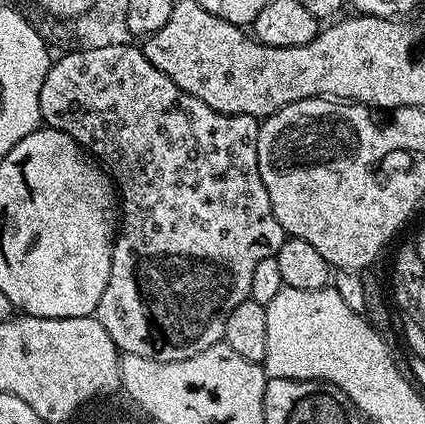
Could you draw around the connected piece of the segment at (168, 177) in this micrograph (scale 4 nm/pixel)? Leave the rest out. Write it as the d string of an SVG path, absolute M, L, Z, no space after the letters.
M123 44L97 49L74 49L75 51L67 52L62 59L54 58L39 94L41 122L46 127L54 127L57 131L67 133L84 147L113 180L119 196L119 230L113 240L111 277L107 277L107 289L103 289L103 297L99 297L95 317L101 322L103 329L107 329L118 351L126 355L147 357L155 361L187 361L187 357L195 357L195 353L203 353L203 349L211 349L211 345L224 340L227 317L231 317L231 309L235 309L235 305L249 298L251 276L259 261L276 259L287 236L283 225L279 225L271 209L267 185L263 185L263 177L259 177L258 120L252 115L219 113L211 109L211 105L203 105L199 97L183 93L183 89L179 89L179 85L175 85L175 81L171 81L167 73L159 73L159 69L155 69L155 65L147 61L140 46L135 46Z

